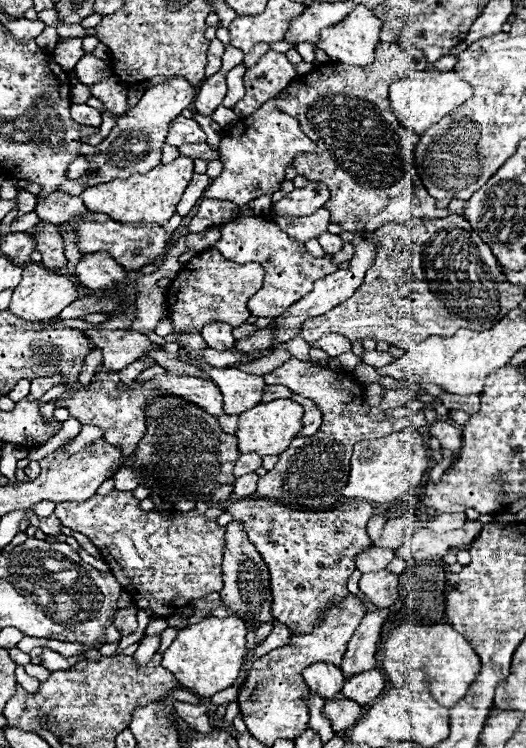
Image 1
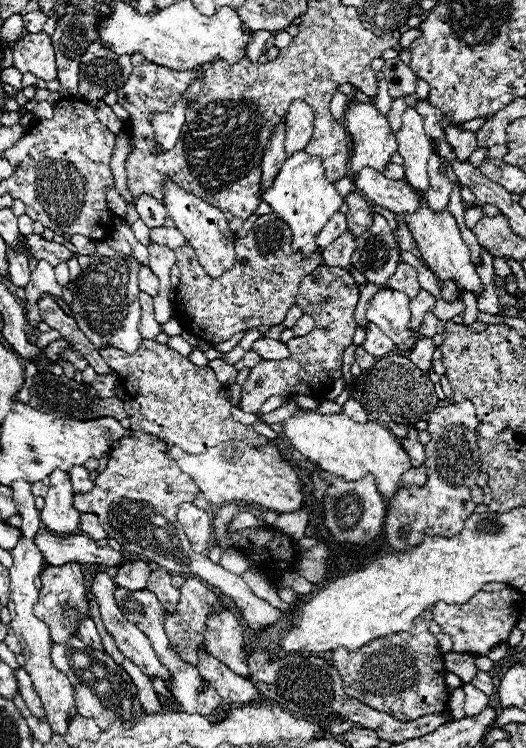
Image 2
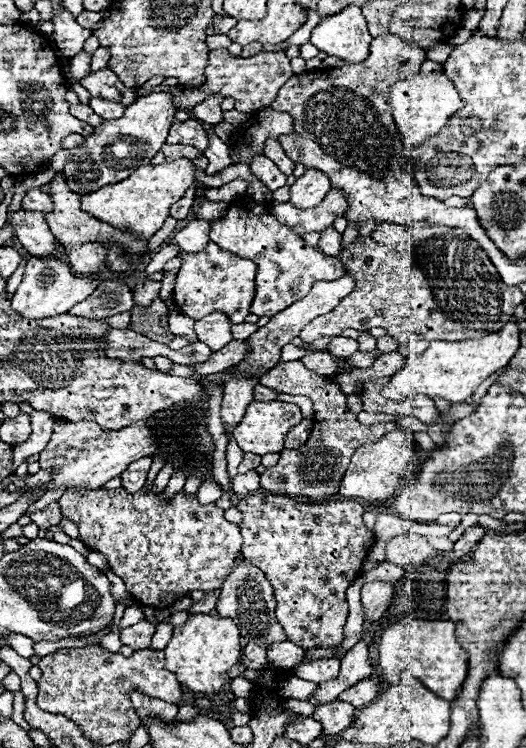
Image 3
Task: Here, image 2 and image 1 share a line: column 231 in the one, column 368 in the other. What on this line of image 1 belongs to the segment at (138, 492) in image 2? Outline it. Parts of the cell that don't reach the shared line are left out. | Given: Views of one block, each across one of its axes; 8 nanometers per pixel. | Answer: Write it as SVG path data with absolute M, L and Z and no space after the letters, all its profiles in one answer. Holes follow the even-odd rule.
M388 570L366 572L360 578L360 590L376 608L388 608L398 598L398 576Z

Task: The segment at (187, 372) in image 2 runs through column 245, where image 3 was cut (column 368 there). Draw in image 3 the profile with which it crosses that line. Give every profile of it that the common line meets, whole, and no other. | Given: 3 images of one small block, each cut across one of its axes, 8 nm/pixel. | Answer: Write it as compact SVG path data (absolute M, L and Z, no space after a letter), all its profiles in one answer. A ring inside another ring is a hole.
M300 360L294 362L280 362L268 374L260 378L262 386L268 386L272 390L280 390L284 394L296 394L296 396L308 396L314 404L314 430L310 438L300 448L284 448L280 452L280 460L274 468L268 468L260 476L260 488L284 494L290 498L310 498L310 500L326 500L334 494L338 494L340 480L350 464L350 456L366 442L376 442L384 434L392 432L396 428L394 422L386 424L372 424L366 426L358 422L356 414L348 410L346 406L346 394L342 392L340 384L332 378L324 378L312 370L308 370Z

